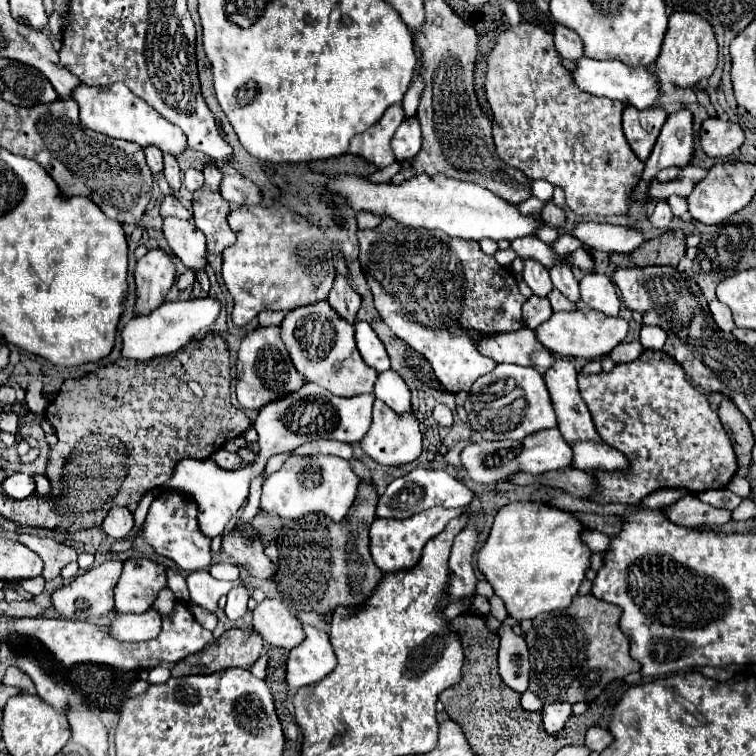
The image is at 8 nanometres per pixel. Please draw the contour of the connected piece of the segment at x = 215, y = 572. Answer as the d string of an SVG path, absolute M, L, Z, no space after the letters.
M215 563L215 565L211 565L209 573L215 579L223 579L223 581L235 581L235 579L239 579L239 569L233 563Z

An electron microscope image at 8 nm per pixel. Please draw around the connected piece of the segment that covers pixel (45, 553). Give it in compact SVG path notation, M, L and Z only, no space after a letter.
M21 533L19 539L21 539L23 545L27 545L31 551L35 551L35 553L43 559L43 563L45 563L45 567L43 567L43 577L45 577L47 581L51 581L53 577L57 577L59 571L61 571L67 563L77 561L75 549L65 547L65 545L61 545L61 543L55 543L55 541L51 541L51 539L31 537L31 535L27 535L27 533Z

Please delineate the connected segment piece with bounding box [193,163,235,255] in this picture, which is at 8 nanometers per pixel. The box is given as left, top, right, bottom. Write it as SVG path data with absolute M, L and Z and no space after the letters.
M207 163L203 167L205 185L193 193L193 219L197 229L207 237L207 253L219 255L225 247L231 245L235 233L227 225L229 203L219 195L221 171L217 165Z

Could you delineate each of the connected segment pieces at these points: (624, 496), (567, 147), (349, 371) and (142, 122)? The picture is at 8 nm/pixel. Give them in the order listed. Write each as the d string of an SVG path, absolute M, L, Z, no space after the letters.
M643 351L635 361L619 363L609 373L597 375L579 373L579 393L587 403L595 429L601 439L625 453L631 461L631 473L595 473L599 481L599 495L595 503L629 503L635 505L657 489L683 489L689 493L703 493L709 489L723 489L737 471L737 459L731 439L725 433L719 417L711 411L709 401L697 391L683 367L663 351Z
M521 23L503 31L497 39L497 45L487 57L485 93L487 103L493 111L495 149L507 165L517 167L531 181L543 179L553 187L561 187L565 191L569 209L581 217L593 219L595 215L607 217L627 211L627 193L633 189L633 185L637 185L643 163L631 151L623 135L621 115L625 105L621 105L621 101L583 93L575 85L571 71L563 67L561 57L555 51L551 33L531 23Z
M325 299L289 311L281 323L281 337L293 365L307 381L341 397L373 393L377 371L361 359L355 345L355 327L333 311Z
M115 83L109 87L91 87L91 85L77 85L71 93L71 99L79 105L81 123L97 133L105 133L115 139L133 141L141 147L155 145L163 153L179 155L185 151L185 135L173 123L163 119L157 111L153 111L145 101L135 97L123 83Z

